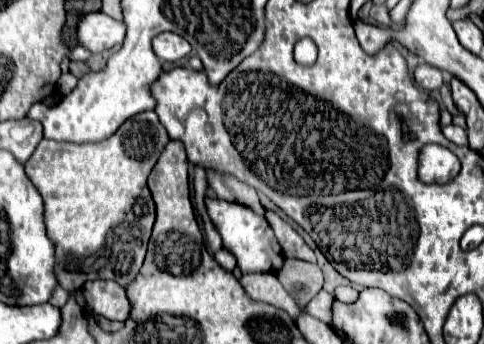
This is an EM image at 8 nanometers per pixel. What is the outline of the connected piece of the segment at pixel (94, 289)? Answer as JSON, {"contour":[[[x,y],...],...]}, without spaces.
{"contour":[[[93,280],[85,282],[83,296],[87,312],[93,316],[105,316],[109,320],[125,322],[131,314],[131,302],[127,290],[111,280]]]}

